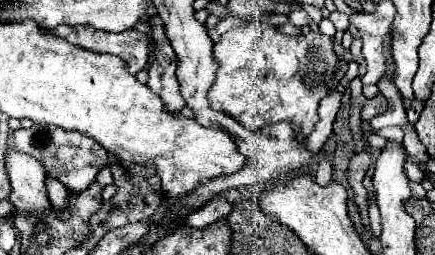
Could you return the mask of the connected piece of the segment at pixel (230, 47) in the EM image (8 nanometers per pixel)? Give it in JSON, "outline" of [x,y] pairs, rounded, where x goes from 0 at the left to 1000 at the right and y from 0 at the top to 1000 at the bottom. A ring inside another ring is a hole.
{"outline":[[[582,67],[582,75],[568,75],[559,98],[513,129],[508,161],[494,169],[490,184],[490,216],[494,216],[494,239],[503,247],[503,271],[499,271],[494,325],[476,373],[480,404],[490,427],[540,459],[572,514],[600,514],[609,490],[637,482],[637,475],[674,475],[687,490],[687,514],[697,529],[710,529],[724,482],[733,475],[733,443],[729,443],[733,396],[752,380],[761,357],[775,357],[775,365],[789,357],[784,325],[775,325],[770,341],[761,333],[784,239],[766,192],[766,145],[706,169],[697,137],[655,137],[641,122],[637,98],[618,98]]]}

